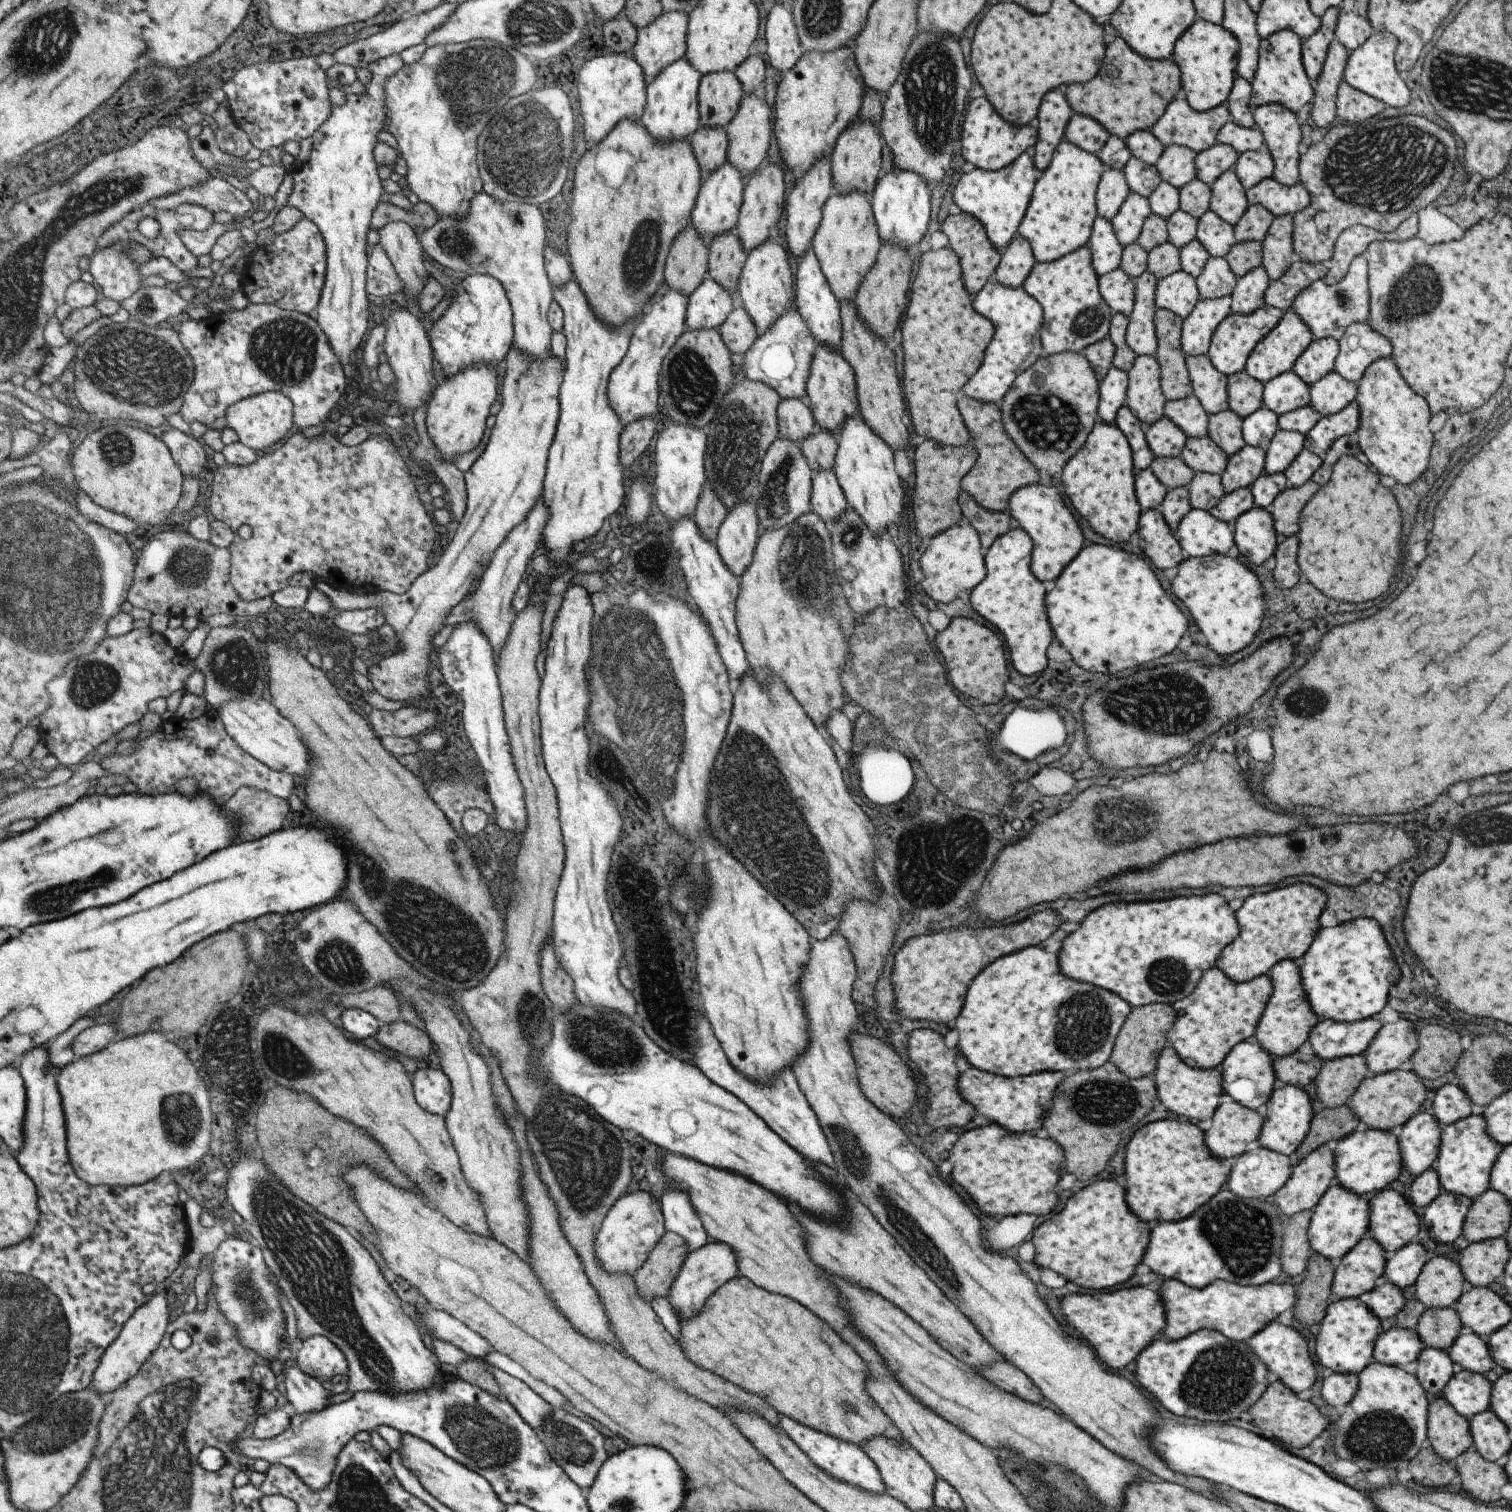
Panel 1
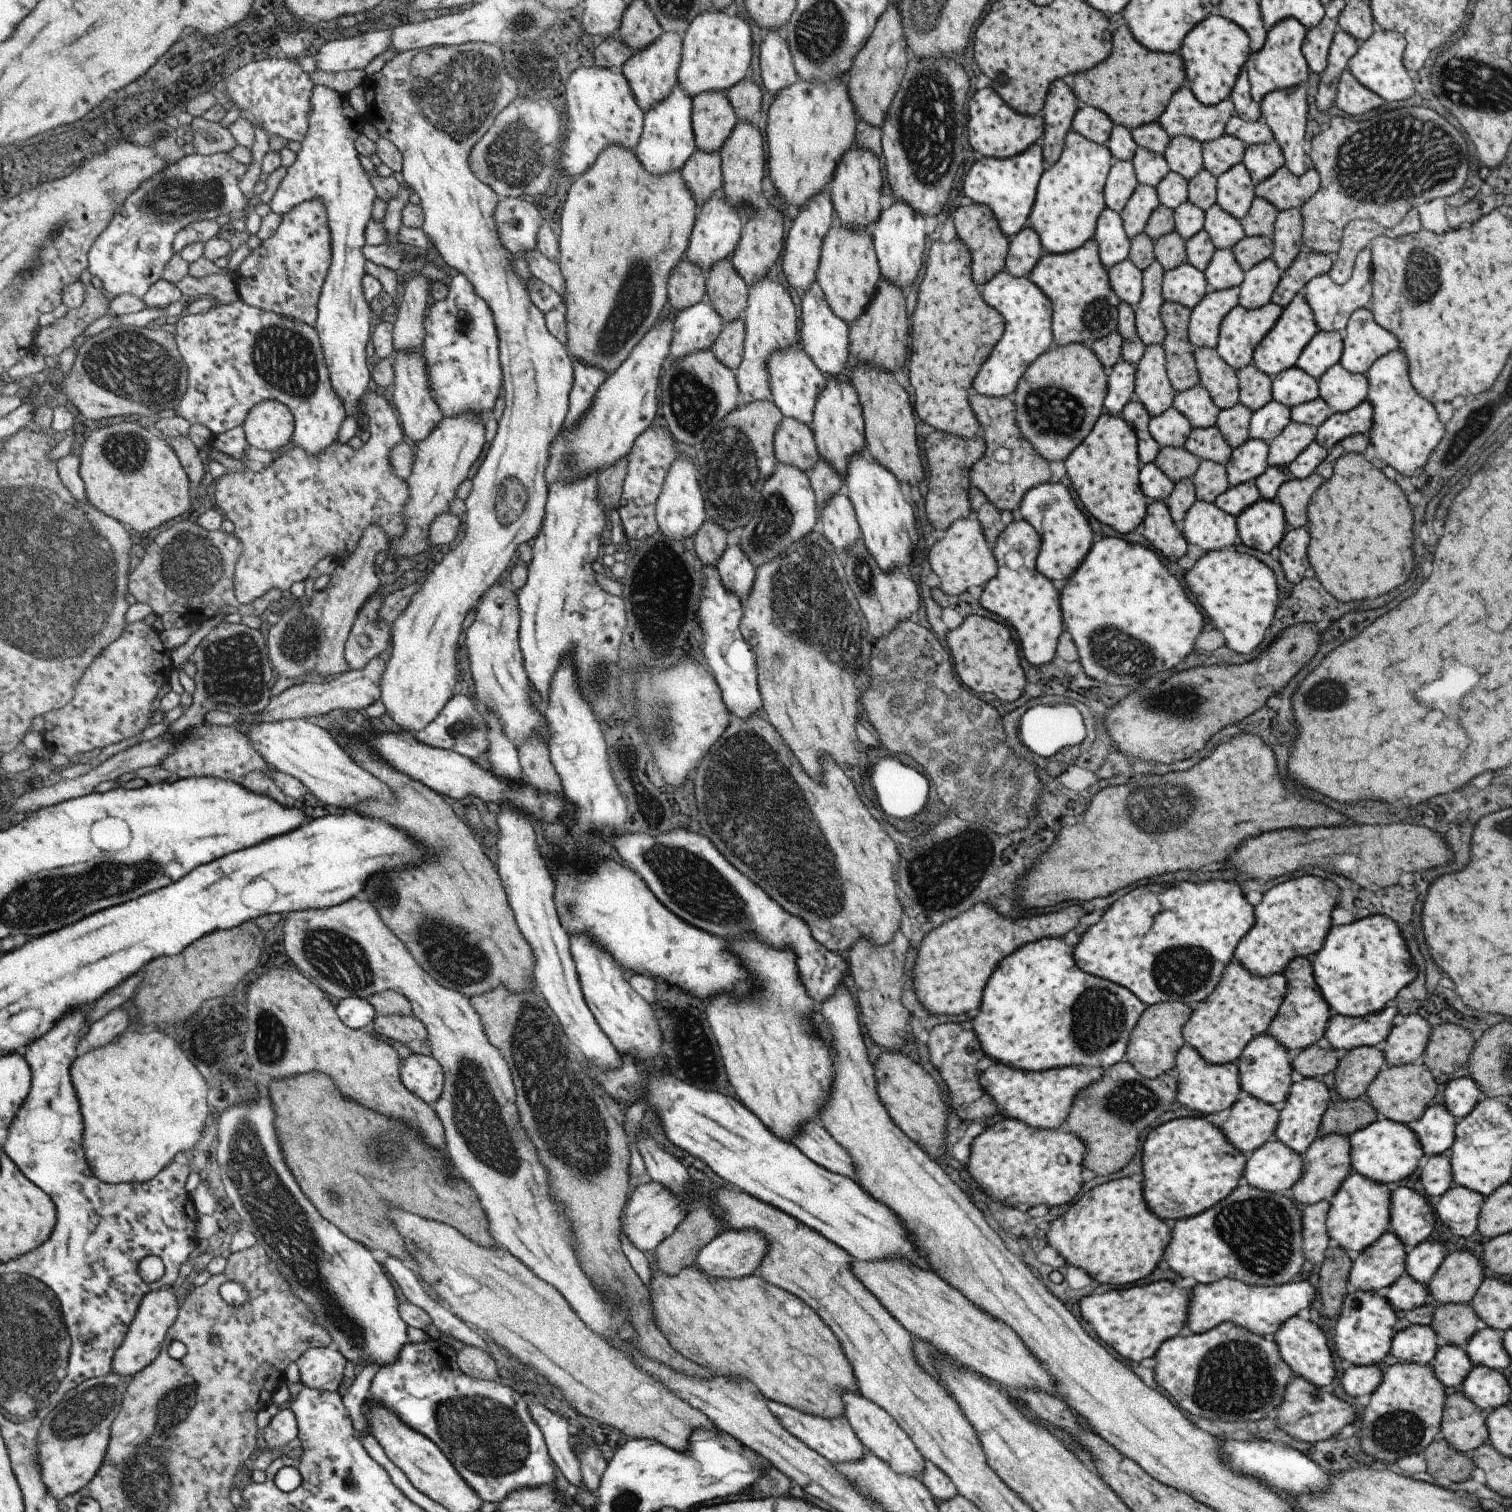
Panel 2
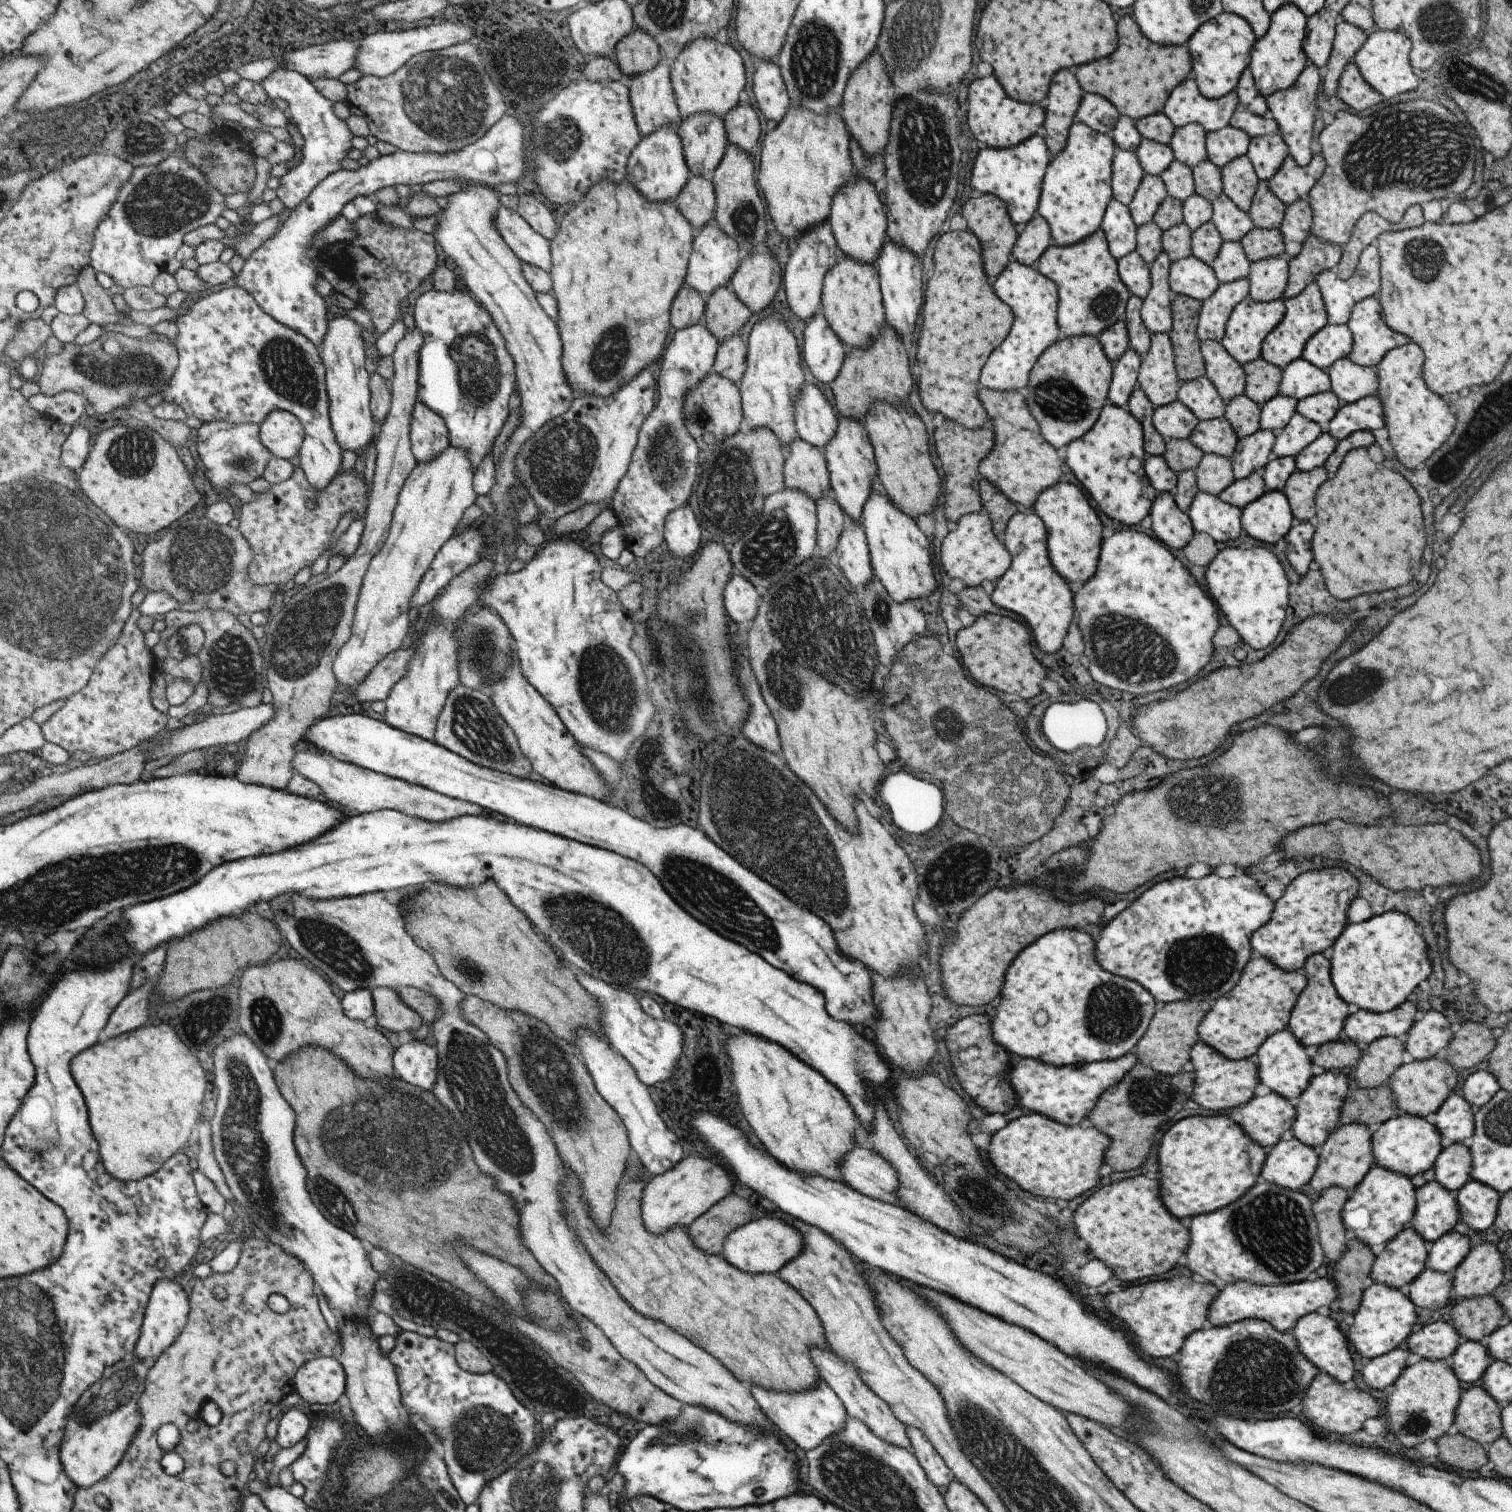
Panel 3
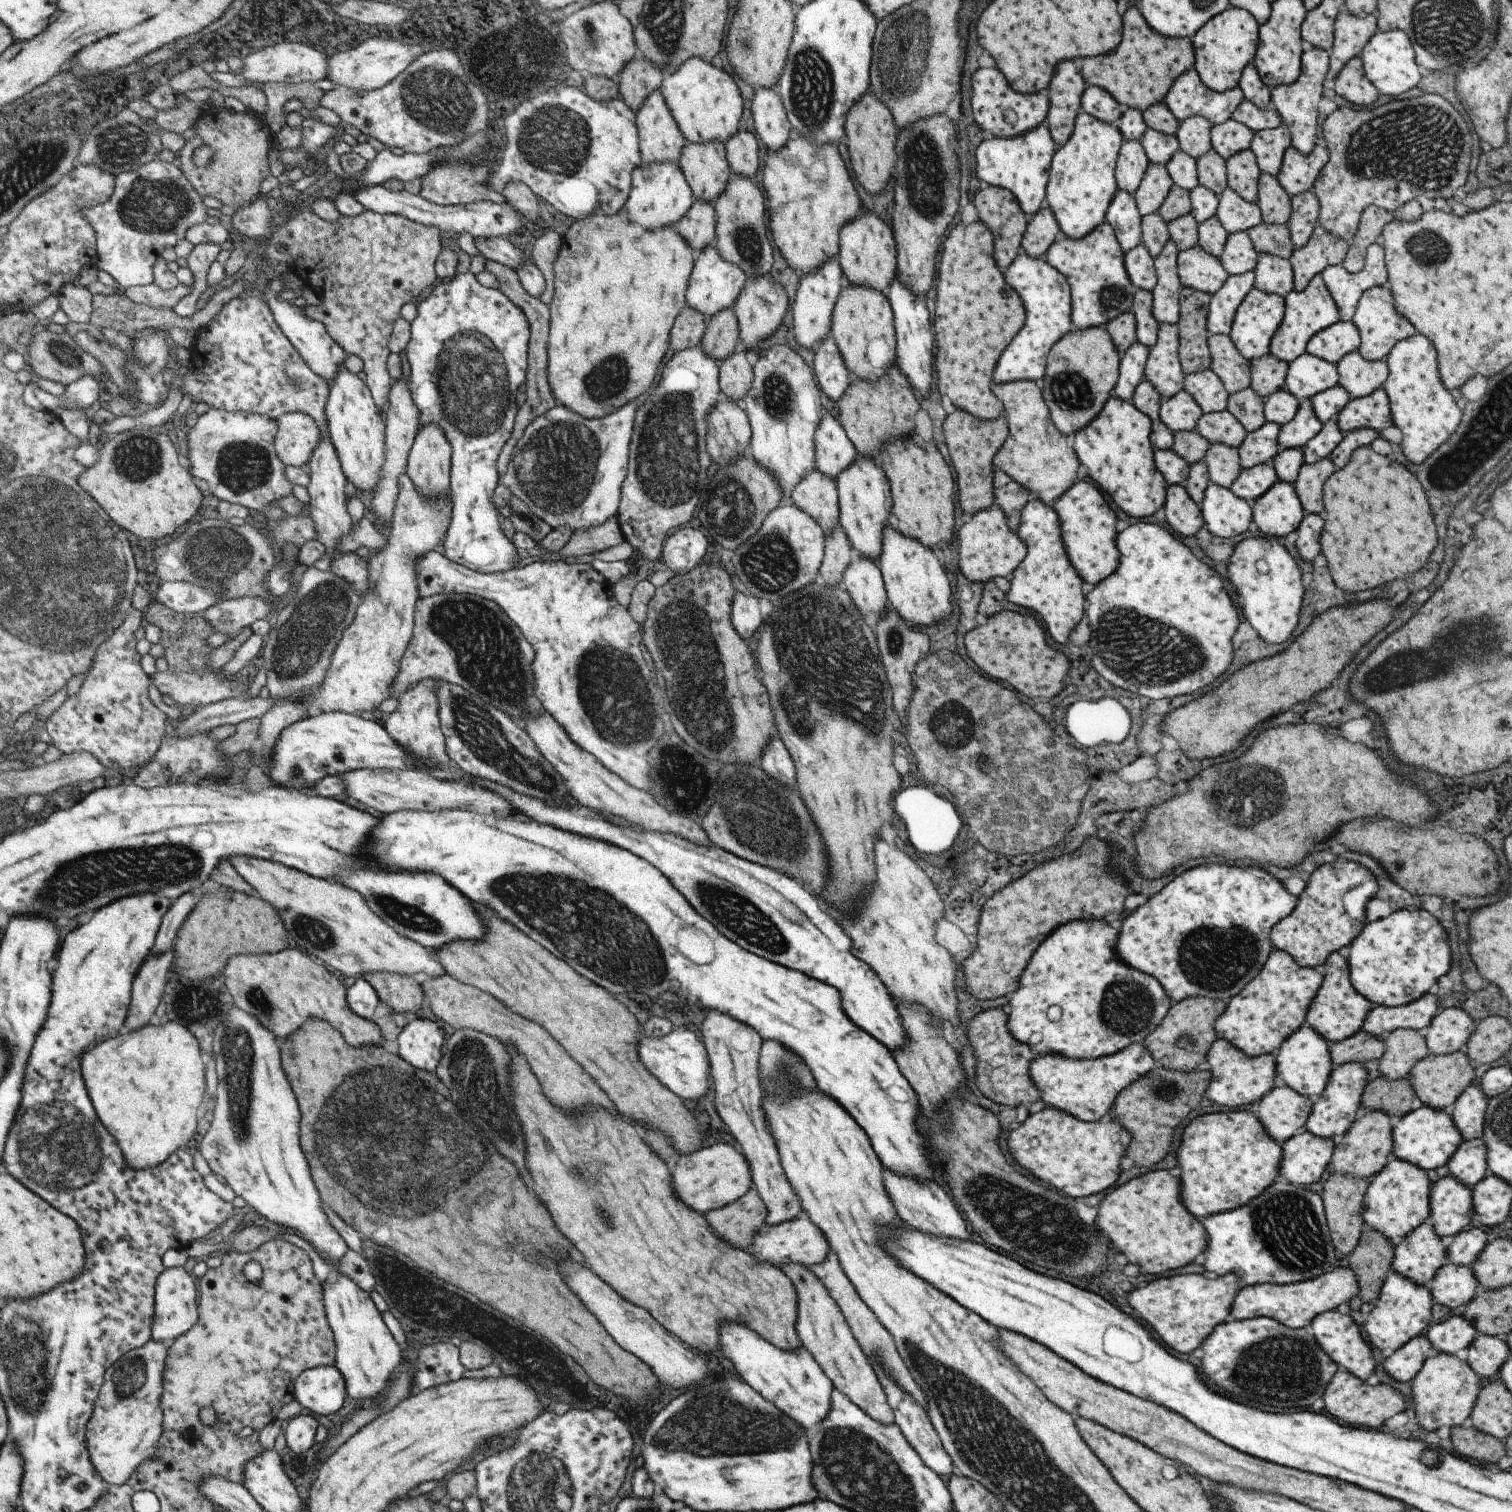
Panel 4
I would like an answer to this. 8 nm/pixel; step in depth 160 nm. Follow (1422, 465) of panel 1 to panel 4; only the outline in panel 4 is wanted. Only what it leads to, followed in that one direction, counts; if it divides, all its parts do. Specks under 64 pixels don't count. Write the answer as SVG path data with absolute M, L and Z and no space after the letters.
M1416 332L1403 340L1398 340L1383 360L1387 363L1388 375L1381 388L1386 392L1388 398L1392 424L1401 434L1400 447L1402 453L1407 457L1407 460L1419 464L1443 440L1447 440L1447 436L1457 428L1459 418L1461 418L1461 410L1455 405L1451 394L1439 378L1436 350L1434 344L1426 336Z

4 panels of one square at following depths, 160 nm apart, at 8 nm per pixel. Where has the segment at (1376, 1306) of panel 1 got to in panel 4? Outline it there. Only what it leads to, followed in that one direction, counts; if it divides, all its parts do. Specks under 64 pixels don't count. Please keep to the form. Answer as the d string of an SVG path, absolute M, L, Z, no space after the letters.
M1449 1262L1435 1271L1427 1288L1432 1302L1447 1308L1467 1304L1481 1290L1470 1265L1454 1265Z

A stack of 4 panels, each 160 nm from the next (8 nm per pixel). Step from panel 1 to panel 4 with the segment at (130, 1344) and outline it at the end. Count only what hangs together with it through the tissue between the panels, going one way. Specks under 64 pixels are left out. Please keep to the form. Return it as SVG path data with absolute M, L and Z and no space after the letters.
M169 1267L163 1271L158 1278L157 1284L156 1313L154 1314L152 1338L156 1341L170 1344L186 1332L189 1332L200 1319L199 1298L195 1278L185 1267Z

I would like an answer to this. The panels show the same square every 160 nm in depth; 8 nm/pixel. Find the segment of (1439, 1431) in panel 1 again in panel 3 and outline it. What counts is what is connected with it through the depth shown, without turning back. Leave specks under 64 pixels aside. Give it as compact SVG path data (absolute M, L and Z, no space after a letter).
M1473 1385L1460 1396L1452 1423L1463 1436L1472 1438L1486 1448L1502 1436L1500 1410L1481 1385Z

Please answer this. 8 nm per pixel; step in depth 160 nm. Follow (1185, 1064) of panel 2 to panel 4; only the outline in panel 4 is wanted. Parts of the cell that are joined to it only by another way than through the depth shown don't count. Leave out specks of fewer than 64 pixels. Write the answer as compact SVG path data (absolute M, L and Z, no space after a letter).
M1217 1038L1206 1052L1204 1066L1210 1071L1210 1083L1204 1092L1204 1103L1239 1108L1241 1104L1247 1106L1255 1103L1274 1086L1276 1073L1274 1053L1248 1057L1227 1040Z

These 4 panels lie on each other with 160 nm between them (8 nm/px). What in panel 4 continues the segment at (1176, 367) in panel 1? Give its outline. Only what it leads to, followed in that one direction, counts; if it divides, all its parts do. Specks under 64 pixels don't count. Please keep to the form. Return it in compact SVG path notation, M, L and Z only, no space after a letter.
M1181 286L1178 294L1178 357L1185 375L1210 368L1206 314L1211 294Z

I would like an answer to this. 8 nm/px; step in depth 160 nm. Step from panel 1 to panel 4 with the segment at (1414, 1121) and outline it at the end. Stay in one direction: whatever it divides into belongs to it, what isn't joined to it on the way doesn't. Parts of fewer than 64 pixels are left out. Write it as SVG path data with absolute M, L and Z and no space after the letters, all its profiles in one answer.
M1468 1085L1454 1100L1450 1117L1463 1141L1481 1139L1488 1098L1481 1087Z

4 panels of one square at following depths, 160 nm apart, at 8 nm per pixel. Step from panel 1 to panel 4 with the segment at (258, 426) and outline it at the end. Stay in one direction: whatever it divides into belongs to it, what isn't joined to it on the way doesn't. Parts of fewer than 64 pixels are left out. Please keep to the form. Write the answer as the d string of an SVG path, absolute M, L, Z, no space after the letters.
M306 412L283 415L278 423L280 431L276 439L276 450L281 460L294 467L310 464L322 442L320 424Z

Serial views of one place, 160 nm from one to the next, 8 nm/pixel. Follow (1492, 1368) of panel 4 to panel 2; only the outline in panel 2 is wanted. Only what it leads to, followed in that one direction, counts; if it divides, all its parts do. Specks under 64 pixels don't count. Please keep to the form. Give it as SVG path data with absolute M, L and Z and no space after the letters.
M1442 1344L1438 1348L1430 1365L1436 1379L1439 1379L1444 1387L1459 1386L1467 1373L1475 1367L1463 1347L1447 1344Z

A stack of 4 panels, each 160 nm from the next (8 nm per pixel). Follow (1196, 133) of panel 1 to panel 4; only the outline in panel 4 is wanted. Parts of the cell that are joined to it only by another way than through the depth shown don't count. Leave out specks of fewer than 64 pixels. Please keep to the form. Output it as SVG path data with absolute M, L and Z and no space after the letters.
M1191 67L1174 78L1162 101L1167 105L1167 108L1170 108L1170 111L1178 122L1185 120L1187 117L1197 115L1206 118L1212 125L1218 125L1231 118L1232 112L1243 99L1244 96L1239 86L1234 86L1223 92L1207 88L1201 82L1195 69Z

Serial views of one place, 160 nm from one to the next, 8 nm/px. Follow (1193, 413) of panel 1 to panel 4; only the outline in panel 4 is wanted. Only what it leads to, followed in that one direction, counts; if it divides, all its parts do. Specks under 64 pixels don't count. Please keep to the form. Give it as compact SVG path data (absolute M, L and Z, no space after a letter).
M1210 368L1184 375L1182 389L1191 395L1204 413L1219 412L1226 408L1229 394L1222 380Z

